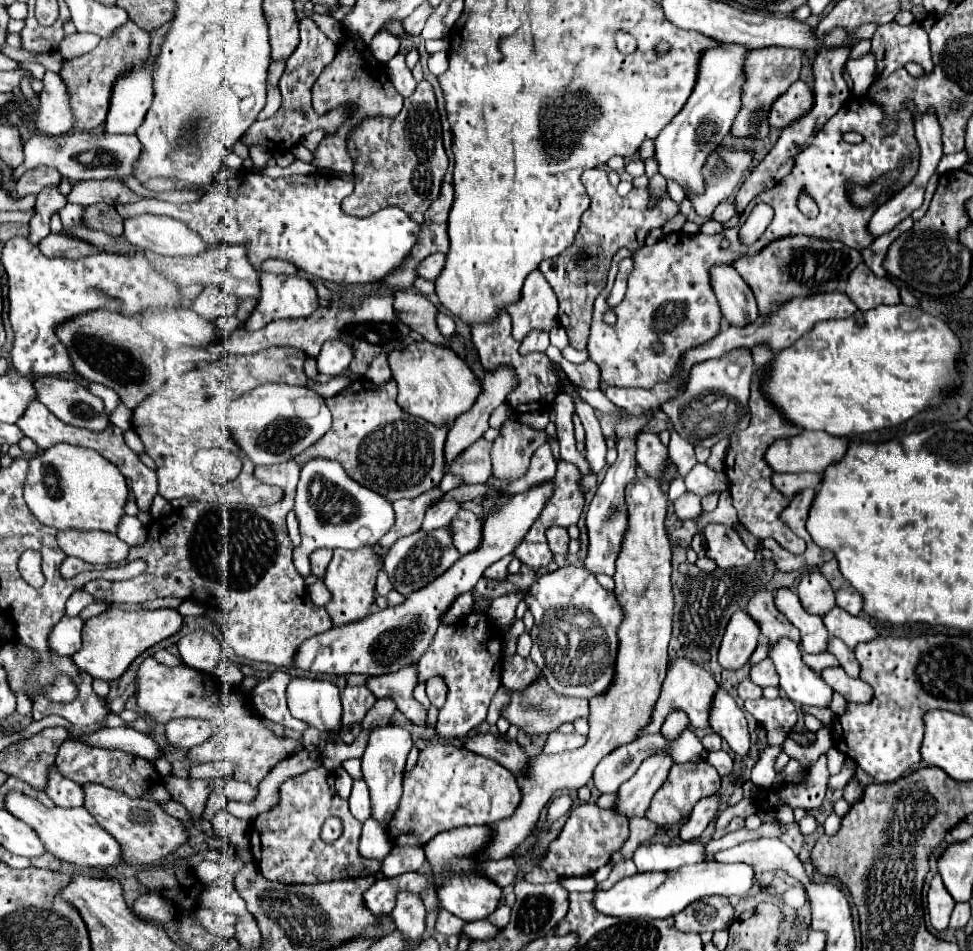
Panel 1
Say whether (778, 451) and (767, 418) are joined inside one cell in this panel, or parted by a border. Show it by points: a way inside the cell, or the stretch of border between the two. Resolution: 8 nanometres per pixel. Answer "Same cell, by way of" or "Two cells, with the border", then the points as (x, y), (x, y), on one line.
Two cells, with the border (774, 473), (764, 457), (767, 448), (773, 442), (780, 439), (792, 438), (800, 434), (800, 431)

